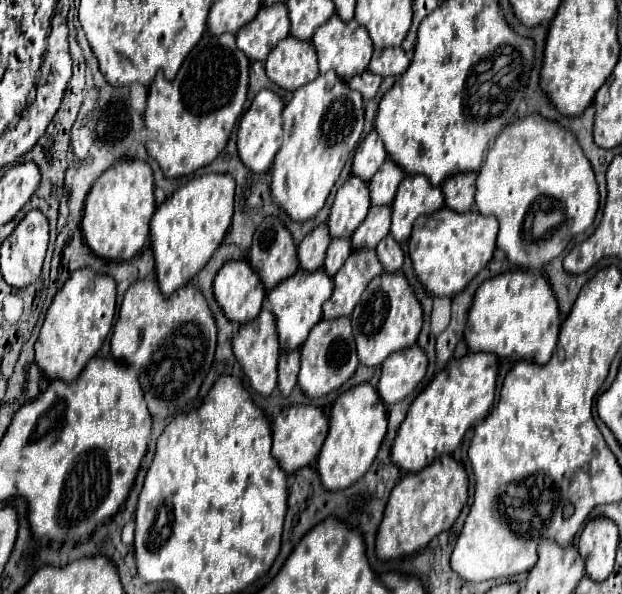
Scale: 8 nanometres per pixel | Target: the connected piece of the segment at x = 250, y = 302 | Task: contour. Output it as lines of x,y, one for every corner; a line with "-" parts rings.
226,261
216,275
214,297
230,321
248,323
260,313
266,289
246,261

